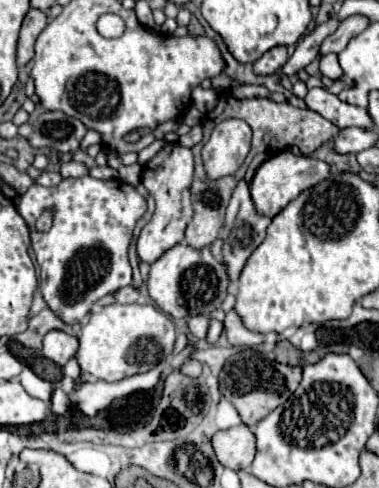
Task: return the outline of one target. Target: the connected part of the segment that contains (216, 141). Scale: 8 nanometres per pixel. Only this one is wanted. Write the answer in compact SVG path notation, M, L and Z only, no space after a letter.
M226 119L218 123L202 147L202 161L206 175L210 179L220 179L232 175L244 161L250 151L252 129L246 121Z

